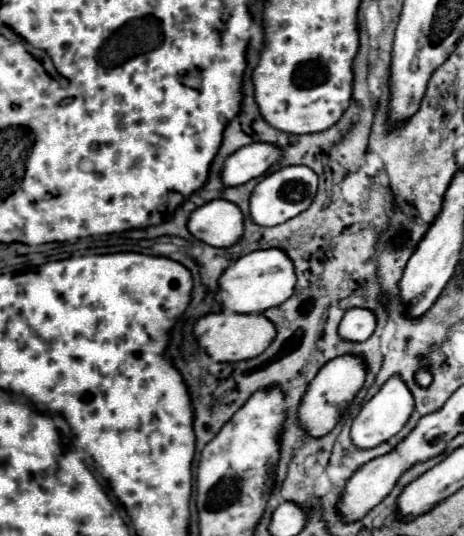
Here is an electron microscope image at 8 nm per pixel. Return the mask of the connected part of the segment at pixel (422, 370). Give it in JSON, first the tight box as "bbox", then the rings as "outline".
{"bbox":[414,366,432,388],"outline":[[[420,366],[414,374],[414,382],[420,386],[420,388],[428,388],[432,384],[432,374],[428,370],[428,366]]]}

